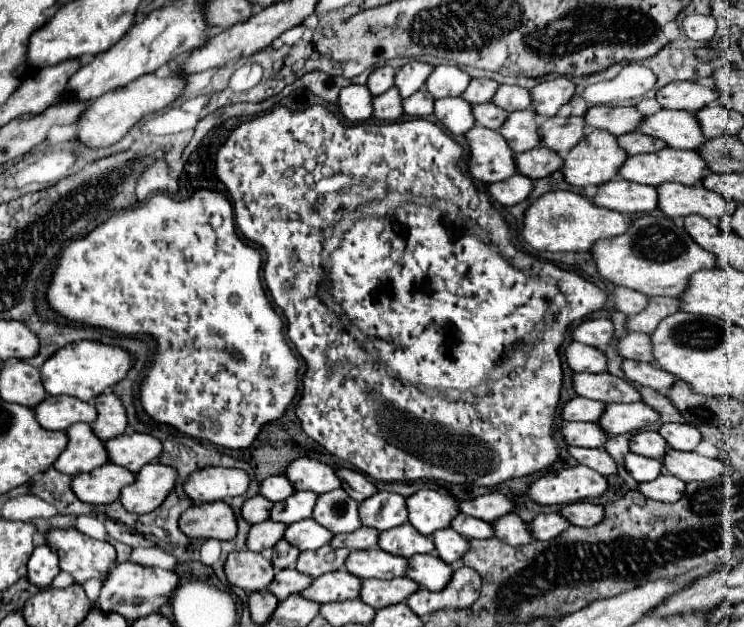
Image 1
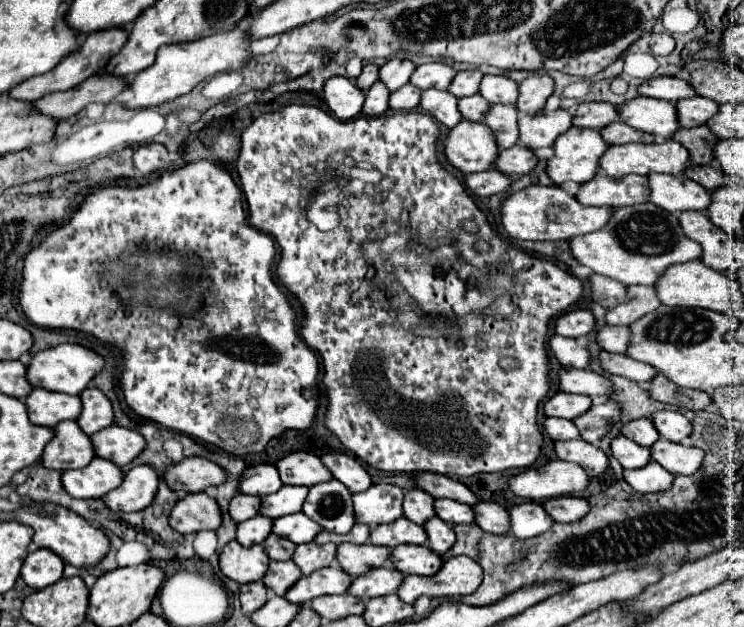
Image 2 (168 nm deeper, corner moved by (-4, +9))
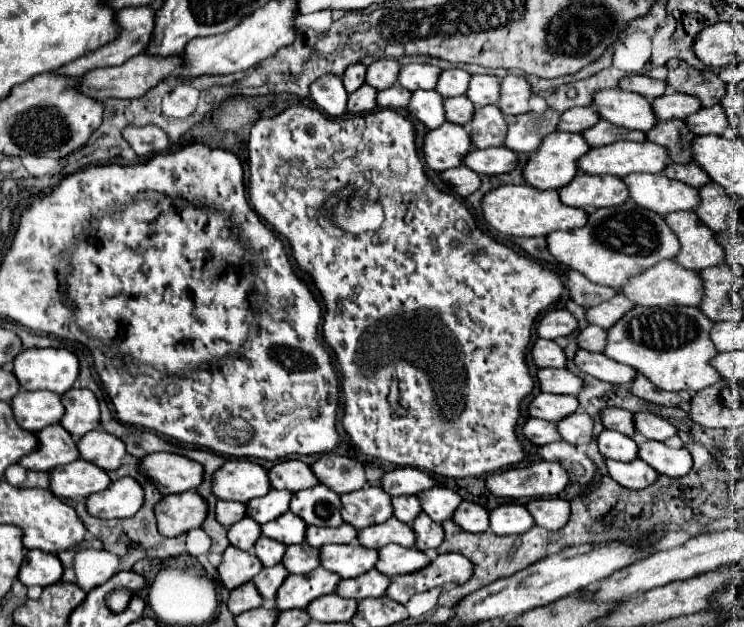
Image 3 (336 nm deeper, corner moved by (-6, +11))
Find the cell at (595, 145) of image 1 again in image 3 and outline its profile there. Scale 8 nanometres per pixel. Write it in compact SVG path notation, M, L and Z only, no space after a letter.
M551 132L543 138L541 146L535 150L535 154L529 156L525 168L523 168L523 180L537 190L559 190L567 186L573 176L577 174L577 160L589 150L587 142L581 134L567 134L567 132Z

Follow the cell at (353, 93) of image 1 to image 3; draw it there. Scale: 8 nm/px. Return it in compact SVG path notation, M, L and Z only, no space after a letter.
M327 74L327 76L317 78L309 86L309 96L329 116L341 116L347 112L347 96L349 94L345 92L339 76Z

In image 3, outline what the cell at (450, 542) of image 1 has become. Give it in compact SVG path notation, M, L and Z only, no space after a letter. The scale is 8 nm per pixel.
M419 514L415 520L413 520L413 532L415 532L415 546L417 550L425 552L425 550L435 550L441 542L443 542L443 528L441 524L429 520L427 514Z

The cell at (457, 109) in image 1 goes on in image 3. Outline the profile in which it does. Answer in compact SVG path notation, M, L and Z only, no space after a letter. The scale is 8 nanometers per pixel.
M427 90L413 92L407 110L413 118L423 122L427 128L439 128L445 122L443 98L435 90L431 90L431 92L427 92Z

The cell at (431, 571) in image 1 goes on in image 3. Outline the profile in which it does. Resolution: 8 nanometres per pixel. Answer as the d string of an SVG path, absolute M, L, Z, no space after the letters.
M387 544L385 548L379 550L379 560L375 564L375 568L393 578L399 574L411 574L417 572L421 568L425 568L429 564L429 558L419 552L417 548L403 548L399 544Z

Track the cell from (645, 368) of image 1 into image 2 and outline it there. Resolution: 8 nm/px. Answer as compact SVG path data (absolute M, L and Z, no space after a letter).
M601 352L599 360L601 360L603 370L607 370L609 374L631 378L637 384L647 384L649 378L653 378L653 374L657 374L657 370L653 370L653 366L645 366L643 362L637 362L635 358L629 358L627 354Z

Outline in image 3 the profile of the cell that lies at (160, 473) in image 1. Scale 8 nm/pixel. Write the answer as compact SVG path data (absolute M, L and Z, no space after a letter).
M121 478L111 482L99 494L91 494L85 502L85 508L91 516L113 520L113 518L131 518L137 514L143 504L143 488L133 478Z

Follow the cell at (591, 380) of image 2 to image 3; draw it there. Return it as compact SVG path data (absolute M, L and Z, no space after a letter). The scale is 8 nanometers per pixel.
M543 368L537 372L537 380L539 380L539 388L541 392L551 392L551 394L571 394L575 396L583 382L581 378L577 378L575 374L571 374L569 370L557 370L557 368Z

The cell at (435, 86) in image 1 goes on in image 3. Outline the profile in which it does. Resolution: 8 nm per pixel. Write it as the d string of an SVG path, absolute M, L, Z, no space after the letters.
M405 64L399 70L397 84L401 84L403 88L407 88L411 92L419 90L419 88L433 90L439 74L441 74L441 70L431 64Z

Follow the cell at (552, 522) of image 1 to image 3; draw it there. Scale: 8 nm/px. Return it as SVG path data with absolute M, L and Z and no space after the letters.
M501 504L489 512L489 530L497 536L505 534L523 534L535 526L527 508L519 504Z

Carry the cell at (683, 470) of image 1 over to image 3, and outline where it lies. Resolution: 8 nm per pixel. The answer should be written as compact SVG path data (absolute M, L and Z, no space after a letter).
M651 440L639 444L639 458L647 462L657 474L669 478L681 478L693 466L693 458L685 448L669 448L663 442Z

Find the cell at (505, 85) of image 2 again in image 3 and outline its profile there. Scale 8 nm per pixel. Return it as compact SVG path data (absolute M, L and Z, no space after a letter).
M471 76L465 96L475 108L497 104L499 100L499 78L497 76Z

